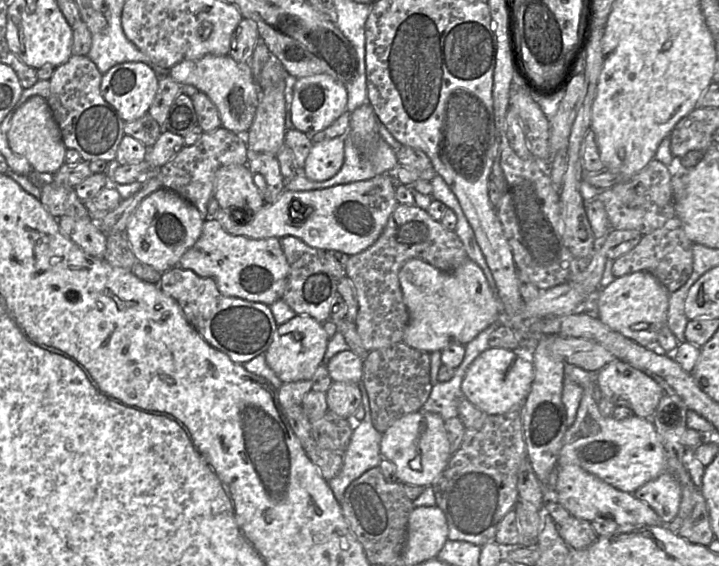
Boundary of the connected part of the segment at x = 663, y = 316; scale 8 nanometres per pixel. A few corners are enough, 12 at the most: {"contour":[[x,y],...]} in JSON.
{"contour":[[638,271],[600,288],[598,318],[659,348],[670,294]]}

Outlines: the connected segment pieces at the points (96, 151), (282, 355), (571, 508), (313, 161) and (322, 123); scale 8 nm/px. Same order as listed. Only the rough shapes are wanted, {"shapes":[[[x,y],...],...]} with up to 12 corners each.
{"shapes":[[[87,55],[55,67],[47,103],[67,149],[114,160],[125,121]],[[298,315],[279,325],[265,360],[282,383],[311,380],[329,337]],[[577,465],[558,467],[556,491],[571,516],[619,526],[663,525],[632,493]],[[344,137],[314,142],[301,173],[324,181],[340,170]],[[328,74],[295,79],[294,129],[308,136],[347,110],[344,84]]]}

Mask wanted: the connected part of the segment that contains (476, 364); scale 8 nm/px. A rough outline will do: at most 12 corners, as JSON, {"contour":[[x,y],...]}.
{"contour":[[488,348],[463,395],[487,415],[521,406],[534,380],[522,351]]}

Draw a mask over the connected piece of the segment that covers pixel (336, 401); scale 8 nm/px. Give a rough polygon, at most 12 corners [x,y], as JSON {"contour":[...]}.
{"contour":[[332,382],[329,411],[347,419],[361,404],[355,383]]}

